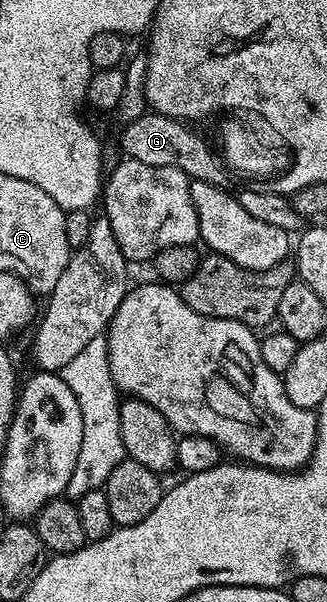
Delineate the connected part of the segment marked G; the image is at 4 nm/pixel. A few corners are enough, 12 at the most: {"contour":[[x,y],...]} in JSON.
{"contour":[[148,111],[126,123],[128,159],[228,185],[220,155],[192,127]]}

